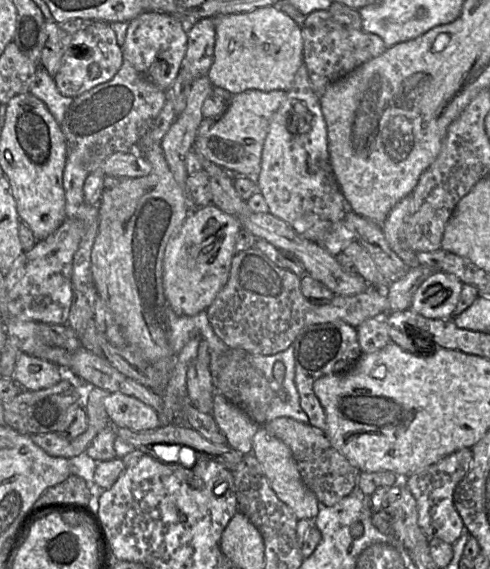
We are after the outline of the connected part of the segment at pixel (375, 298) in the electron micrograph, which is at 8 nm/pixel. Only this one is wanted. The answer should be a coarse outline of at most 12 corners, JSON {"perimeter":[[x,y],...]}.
{"perimeter":[[254,246],[206,312],[229,348],[272,355],[308,326],[357,328],[385,290],[314,304]]}

